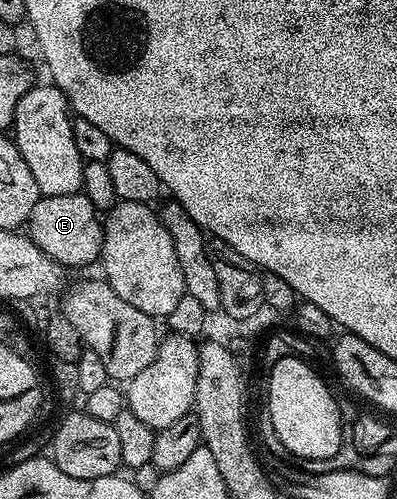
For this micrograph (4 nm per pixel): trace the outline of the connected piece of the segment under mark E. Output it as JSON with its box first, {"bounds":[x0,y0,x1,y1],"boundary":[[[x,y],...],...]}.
{"bounds":[25,192,103,269],"boundary":[[[82,192],[45,196],[33,206],[25,225],[26,235],[46,256],[62,264],[64,269],[87,268],[102,254],[103,223],[98,208]]]}

